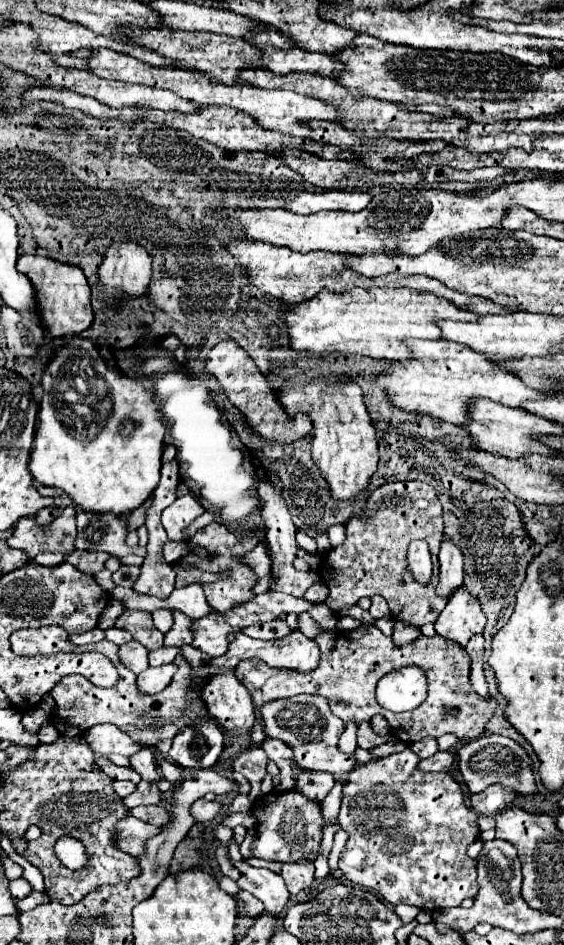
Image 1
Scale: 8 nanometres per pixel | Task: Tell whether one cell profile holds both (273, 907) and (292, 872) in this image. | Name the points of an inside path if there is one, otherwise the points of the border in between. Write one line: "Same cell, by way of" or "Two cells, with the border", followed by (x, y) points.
Two cells, with the border (248, 863), (254, 867), (266, 868), (281, 875), (291, 894)

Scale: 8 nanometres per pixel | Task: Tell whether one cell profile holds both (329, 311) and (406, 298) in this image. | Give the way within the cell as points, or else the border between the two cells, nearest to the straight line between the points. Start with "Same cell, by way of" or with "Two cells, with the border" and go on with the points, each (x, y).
Same cell, by way of (336, 319)

